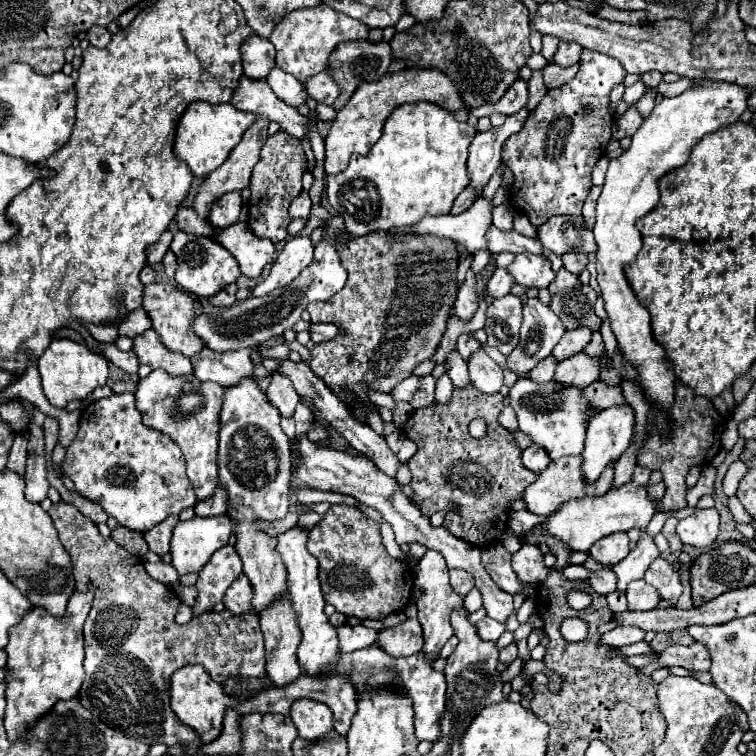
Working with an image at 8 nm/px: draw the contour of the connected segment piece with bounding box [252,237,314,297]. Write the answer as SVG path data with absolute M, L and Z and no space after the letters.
M308 237L288 239L284 249L278 253L274 261L270 275L252 289L252 295L260 297L260 295L266 295L274 289L280 289L292 283L300 275L300 271L312 263L312 253L314 253L314 247Z

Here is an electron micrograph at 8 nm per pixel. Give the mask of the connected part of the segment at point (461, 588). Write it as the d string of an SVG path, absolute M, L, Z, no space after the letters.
M450 569L450 585L454 591L458 591L464 597L474 587L474 579L472 579L472 575L468 575L462 569Z

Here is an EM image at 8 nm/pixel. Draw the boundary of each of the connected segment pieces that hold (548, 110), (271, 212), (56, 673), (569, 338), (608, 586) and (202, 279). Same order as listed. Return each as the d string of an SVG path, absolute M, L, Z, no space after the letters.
M584 49L576 77L562 87L548 89L520 133L504 143L502 161L514 173L508 203L526 213L534 227L544 225L552 215L582 213L582 203L592 187L592 167L604 155L606 143L612 137L614 117L608 95L614 85L622 83L624 75L620 61Z
M278 131L276 135L268 137L268 141L262 147L260 161L256 163L250 179L250 215L248 215L248 227L258 235L266 237L272 243L280 243L286 237L286 227L292 221L288 215L290 201L302 191L302 175L306 171L306 157L302 151L302 145L296 137Z
M92 587L90 591L74 591L68 599L66 613L54 617L48 611L34 607L30 609L18 625L10 629L10 641L6 645L8 653L8 673L6 673L6 715L4 727L10 739L18 739L24 731L52 705L60 699L72 699L78 695L84 679L84 639L82 625L92 607Z
M578 327L578 329L566 331L564 337L558 341L558 345L554 347L552 355L556 357L556 361L564 361L564 359L568 359L568 357L580 353L582 347L588 345L590 335L592 335L592 331L586 329L586 327Z
M600 569L596 573L590 573L586 583L592 587L592 591L602 595L616 591L616 575L612 569Z
M178 231L174 235L174 239L172 239L170 249L178 257L178 271L176 271L174 279L176 279L176 283L180 287L184 287L190 293L196 293L196 295L202 295L202 297L210 297L210 295L218 293L220 289L224 289L224 285L236 283L236 279L240 277L238 261L232 257L230 251L226 251L220 243L216 243L210 237Z

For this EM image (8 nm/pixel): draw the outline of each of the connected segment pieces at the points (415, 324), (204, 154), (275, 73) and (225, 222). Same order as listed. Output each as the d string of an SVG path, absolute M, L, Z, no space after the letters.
M336 215L326 221L322 239L332 239L334 243L334 237L340 235L342 241L338 243L338 253L344 269L348 271L348 281L342 287L342 291L336 293L330 301L310 303L308 313L312 317L312 323L334 323L336 327L342 327L344 333L338 334L330 341L315 344L311 350L308 366L342 401L346 401L346 391L352 391L366 405L372 407L364 391L366 387L390 393L394 385L410 377L412 369L418 363L430 359L432 353L436 351L440 337L446 329L446 321L450 317L450 309L456 299L458 253L454 249L454 241L432 235L418 235L418 233L394 235L386 231L376 231L364 237L350 237L344 233L342 217Z
M196 101L188 105L184 115L178 121L176 127L176 139L174 139L174 155L184 161L190 171L196 177L208 177L216 167L220 167L228 153L242 141L244 131L256 121L254 113L238 111L230 103L206 103L206 101Z
M274 67L268 77L266 77L268 85L272 87L272 91L276 93L278 99L282 99L284 103L298 107L306 103L306 93L304 93L304 85L290 73L284 73L280 67Z
M230 191L230 193L222 195L214 205L211 205L208 221L210 221L216 229L228 227L228 225L232 225L232 223L238 221L240 207L242 207L240 191Z

